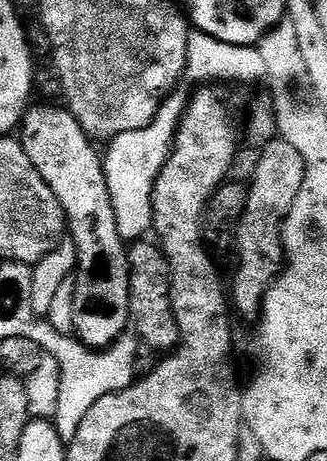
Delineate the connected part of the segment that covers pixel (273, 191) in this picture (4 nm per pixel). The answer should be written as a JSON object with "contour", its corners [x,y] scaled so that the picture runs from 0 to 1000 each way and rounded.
{"contour":[[[838,302],[813,306],[795,325],[798,343],[774,367],[774,393],[758,395],[761,430],[755,449],[743,458],[743,475],[725,495],[725,521],[719,525],[719,551],[725,549],[725,594],[713,601],[713,627],[706,618],[706,662],[737,688],[783,690],[798,675],[798,659],[810,653],[817,631],[835,620],[838,610],[859,599],[859,586],[872,573],[872,540],[859,534],[859,490],[872,469],[896,456],[902,432],[914,423],[914,406],[927,406],[933,386],[933,347],[890,310]]]}

